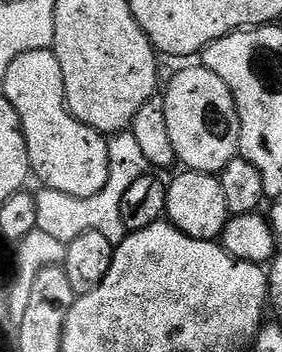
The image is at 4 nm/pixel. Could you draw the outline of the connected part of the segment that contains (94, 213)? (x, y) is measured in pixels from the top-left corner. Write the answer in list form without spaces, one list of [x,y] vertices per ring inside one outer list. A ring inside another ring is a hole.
[[[130,131],[109,136],[108,150],[110,151],[110,179],[98,195],[94,195],[90,199],[78,199],[47,187],[39,190],[40,193],[37,192],[35,198],[38,211],[38,229],[55,237],[66,246],[74,239],[78,239],[79,235],[90,231],[98,231],[114,247],[125,240],[128,230],[122,223],[122,215],[120,214],[122,199],[126,195],[126,191],[130,191],[130,187],[134,187],[134,183],[138,183],[138,179],[146,176],[150,166],[146,155],[142,155],[142,150]]]

